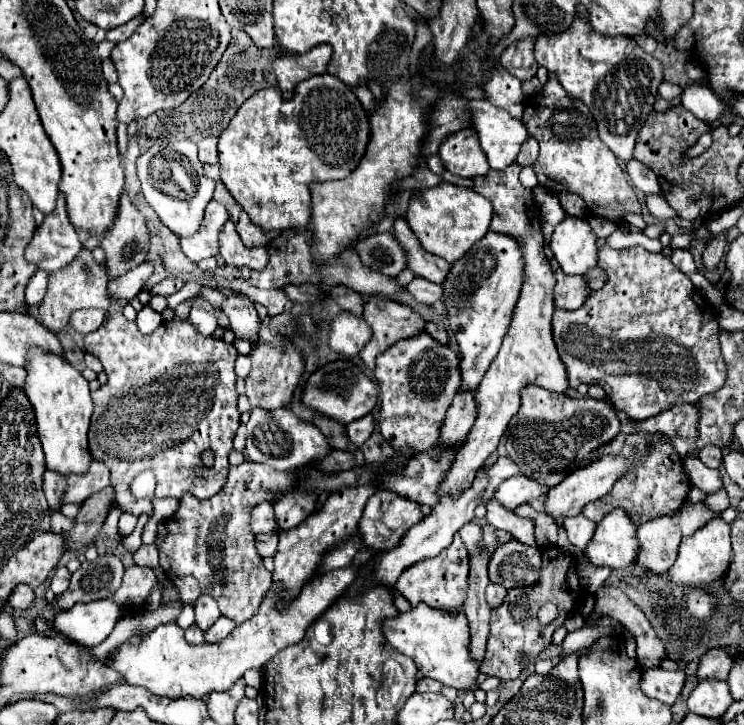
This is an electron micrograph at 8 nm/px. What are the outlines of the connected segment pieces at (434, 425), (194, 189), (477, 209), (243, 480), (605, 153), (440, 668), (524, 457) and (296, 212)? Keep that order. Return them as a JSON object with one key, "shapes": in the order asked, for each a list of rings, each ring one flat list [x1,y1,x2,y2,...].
{"shapes":[[[428,333,414,339,402,339,378,357,376,381,382,391,380,433,396,451,426,451,438,441,446,411,462,385,460,357,448,345,440,345]],[[176,141,168,145,154,145,138,157,136,171,142,183,144,199,156,211,160,221,178,237,194,235,200,229,204,209,214,193,214,181,202,173,196,143]],[[440,183,434,189,424,189,416,197,410,199,406,221,412,233,418,237,420,245,448,263,456,263,476,241,480,241,488,229,492,219,492,203,478,195,474,189,466,189,452,183]],[[240,463,236,467,230,467,228,479,212,499,192,499,192,495,186,495,186,499,180,499,178,511,164,523,168,529,166,539,156,541,160,551,160,567,164,569,166,577,174,583,174,587,180,593,180,601,194,605,196,597,210,595,216,599,220,611,224,617,234,619,238,625,252,619,258,613,258,607,266,595,266,591,272,585,272,573,264,569,262,557,256,553,254,545,254,533,250,531,250,507,260,501,268,501,274,491,286,491,290,487,290,473,274,471,272,467,266,467,264,463]],[[548,75,540,95,526,105,522,121,540,143,540,157,534,165,534,173,542,187,562,191,558,183,564,183,566,191,578,193,594,215,610,217,614,221,622,221,624,213,640,213,634,189,628,185,616,155,598,139,594,117,588,107,582,101,572,99,556,75]],[[420,603,408,613,388,619,384,623,384,635,396,651,414,659,424,677,432,677,458,691,470,691,476,685,480,663,470,655,470,623,462,611,450,613,446,609,432,609,426,603]],[[526,387,522,391,522,407,506,431,506,451,518,463,520,473,554,487,574,469,588,463,590,455,610,443,618,431,620,421,608,401,570,399,540,387]],[[326,73,326,75,316,75,316,77,310,77,302,83,298,83,298,87,294,89,294,97,290,101,284,101,282,93,278,87,268,87,268,89,260,89,256,91,250,99,246,99,242,103,242,107,238,109,238,113,234,115,234,119,228,123,228,127,220,133,220,139,218,139,218,165,220,165,220,171,222,171,222,183,226,185,226,189,230,191,230,195,242,205,242,209,250,215,250,219,260,225,262,229,266,231,290,231,290,229,300,229,300,227,306,227,308,225,308,219,310,219,310,189,308,189,308,183,312,179,318,179,318,181,332,181,332,179,344,179,348,177,356,165,360,163,360,159,364,157,364,151,366,151,366,145,368,145,368,137,370,137,370,125,368,125,368,115,364,111,364,107,360,105,360,101,354,97,354,93,334,75]]]}

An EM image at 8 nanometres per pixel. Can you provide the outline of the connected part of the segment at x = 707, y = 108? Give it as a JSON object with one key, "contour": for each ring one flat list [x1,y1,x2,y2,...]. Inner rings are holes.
{"contour":[[708,83,686,87,682,93,682,105,688,111,694,111,694,115,706,123,714,123,724,113,720,97,716,97,716,93,708,87]]}

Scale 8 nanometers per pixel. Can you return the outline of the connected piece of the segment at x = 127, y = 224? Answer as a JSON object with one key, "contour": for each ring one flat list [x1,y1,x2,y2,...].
{"contour":[[128,191,122,193,118,219,114,221,114,227,102,237,100,247,106,253,106,271,110,277,118,277,146,261,150,233,144,215,134,207]]}

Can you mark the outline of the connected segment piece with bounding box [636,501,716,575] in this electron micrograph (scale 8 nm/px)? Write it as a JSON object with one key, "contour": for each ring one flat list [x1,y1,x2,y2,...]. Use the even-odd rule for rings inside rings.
{"contour":[[686,501,680,511,676,511,676,515,670,515,670,517,662,517,662,519,652,519,652,521,646,521,638,527,638,539,640,539,640,555,638,555,638,565,644,565,648,569,652,569,654,573,662,575,666,573,674,561,676,561,676,555,678,555,678,545,684,537,690,537,694,531,698,531,700,527,704,527,710,519,714,519,716,513,704,505,704,503,692,503,692,501]]}

